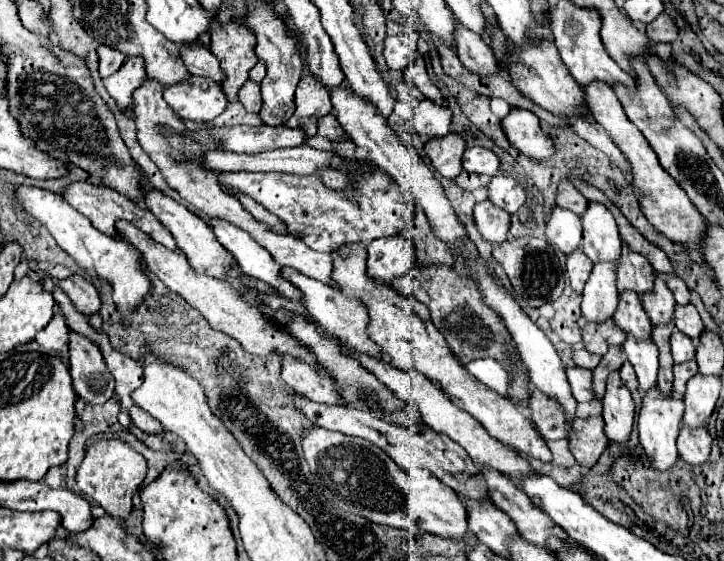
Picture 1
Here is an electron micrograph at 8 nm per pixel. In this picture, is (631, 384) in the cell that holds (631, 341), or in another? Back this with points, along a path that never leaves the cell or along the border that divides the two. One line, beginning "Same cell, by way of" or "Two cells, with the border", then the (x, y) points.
Two cells, with the border (625, 359), (628, 359), (632, 363), (636, 376), (638, 377), (639, 386), (637, 390)

